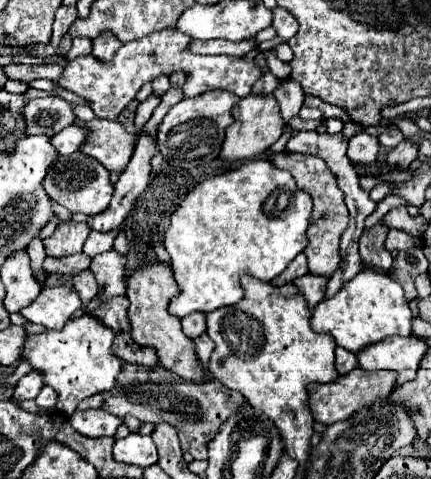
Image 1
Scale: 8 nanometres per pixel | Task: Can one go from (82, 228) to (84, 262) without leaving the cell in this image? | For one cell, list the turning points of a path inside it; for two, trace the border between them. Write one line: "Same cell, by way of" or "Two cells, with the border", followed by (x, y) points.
Two cells, with the border (47, 256), (62, 258), (77, 255), (78, 253), (83, 252)

